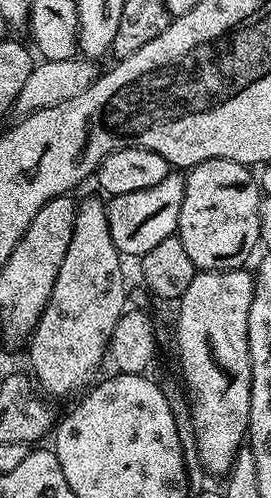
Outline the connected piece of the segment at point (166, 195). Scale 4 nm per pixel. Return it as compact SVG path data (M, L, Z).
M170 171L163 183L155 183L155 187L147 187L143 191L131 191L127 195L109 197L105 210L107 211L107 223L111 231L111 239L115 239L115 247L126 258L140 259L144 253L151 251L151 247L163 243L163 239L174 236L179 223L179 211L183 207L183 195L185 194L185 179L180 172Z

